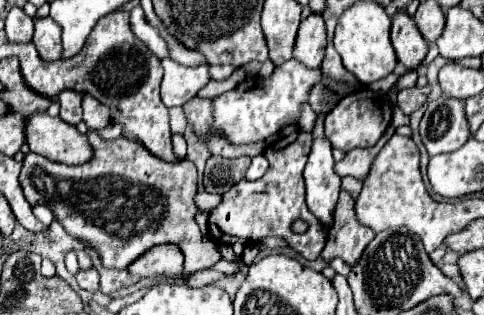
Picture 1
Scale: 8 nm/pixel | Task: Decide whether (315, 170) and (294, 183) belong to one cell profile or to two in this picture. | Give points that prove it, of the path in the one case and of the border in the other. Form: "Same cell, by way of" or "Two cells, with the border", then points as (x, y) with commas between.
Two cells, with the border (312, 133), (314, 141), (303, 171), (305, 199), (308, 210), (316, 216), (323, 226)

